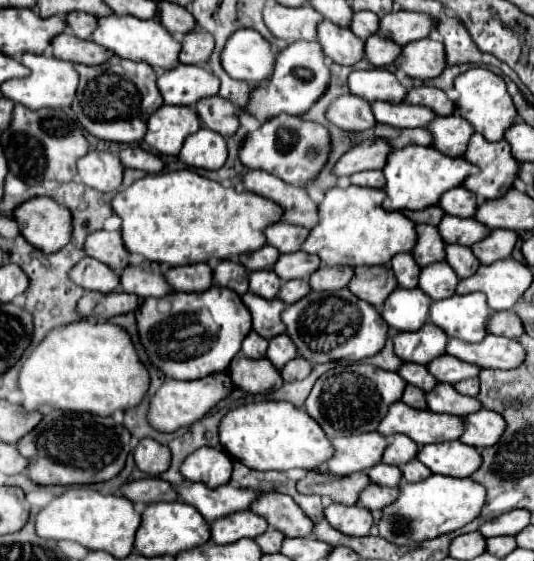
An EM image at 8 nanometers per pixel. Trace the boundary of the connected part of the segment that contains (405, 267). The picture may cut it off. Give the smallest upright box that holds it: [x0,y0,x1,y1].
[390,253,420,289]

